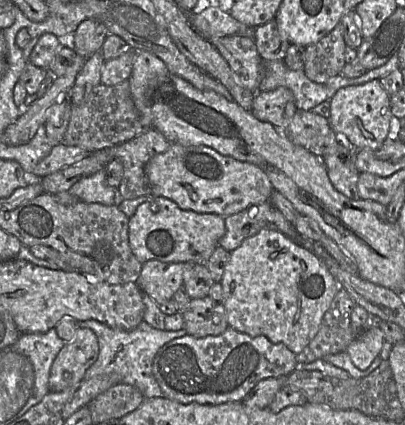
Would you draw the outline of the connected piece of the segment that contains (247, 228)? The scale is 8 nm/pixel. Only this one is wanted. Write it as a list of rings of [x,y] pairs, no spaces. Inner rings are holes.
[[[270,201],[253,205],[225,217],[225,227],[226,232],[219,240],[219,246],[230,252],[238,248],[245,239],[262,229],[280,231],[297,242],[309,240],[302,238],[294,225]]]

